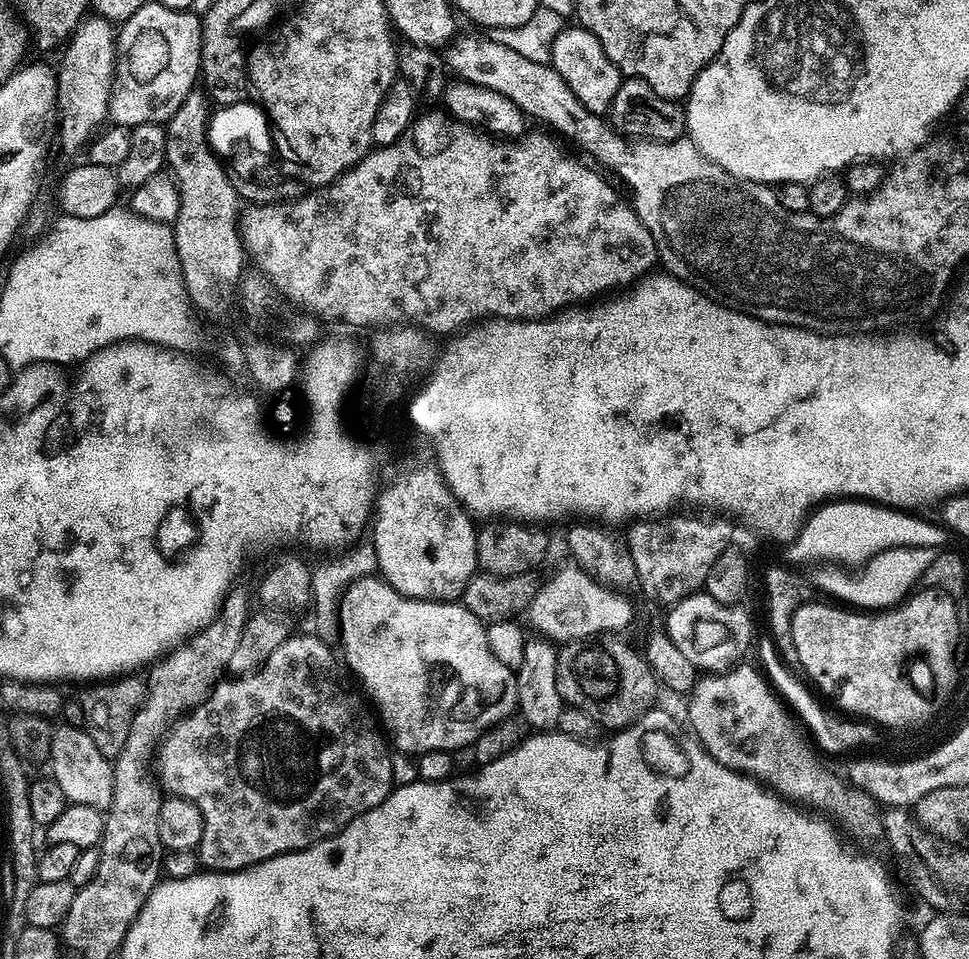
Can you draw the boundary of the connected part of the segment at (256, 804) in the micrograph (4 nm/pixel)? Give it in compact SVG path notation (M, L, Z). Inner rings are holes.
M315 634L289 635L288 639L282 642L282 646L278 646L278 650L274 650L274 654L270 654L270 658L266 658L266 662L255 672L250 672L247 676L221 679L199 706L174 725L161 745L158 753L158 779L161 785L171 795L188 799L201 811L204 825L198 852L208 852L208 861L203 864L205 869L214 872L237 872L251 864L308 848L327 836L333 836L341 828L345 828L355 816L378 806L392 792L393 753L390 751L389 741L378 727L365 697L359 691L351 692L340 681L340 676L336 673L337 653L335 656L328 648L331 647Z

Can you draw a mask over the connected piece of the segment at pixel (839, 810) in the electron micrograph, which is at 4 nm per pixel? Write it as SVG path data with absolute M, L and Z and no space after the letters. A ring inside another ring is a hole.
M740 664L727 672L701 677L689 695L688 720L695 732L693 735L704 751L710 753L720 765L756 780L787 803L827 816L833 823L838 822L856 841L879 841L883 837L883 815L876 800L856 785L845 782L842 776L840 778L822 762L823 757L763 673L746 665Z

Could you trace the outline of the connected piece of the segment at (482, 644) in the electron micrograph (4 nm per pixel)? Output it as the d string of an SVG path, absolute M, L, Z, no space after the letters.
M371 576L357 580L347 591L342 602L341 631L338 640L339 643L344 643L343 663L345 660L348 663L349 670L360 679L361 686L359 685L359 687L362 689L363 695L370 701L371 707L378 713L379 723L382 725L383 731L390 737L395 751L397 753L400 751L419 754L430 750L446 750L455 753L456 748L467 749L487 728L492 728L495 724L502 722L507 716L511 716L517 711L518 690L516 689L515 671L507 668L495 657L488 645L487 636L485 621L479 620L474 614L470 614L470 610L464 607L463 603L411 600L410 597L404 596L398 590L391 588L382 578Z

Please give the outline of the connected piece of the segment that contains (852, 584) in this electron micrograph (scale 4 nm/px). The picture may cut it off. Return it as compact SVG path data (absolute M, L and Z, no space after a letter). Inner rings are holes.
M910 546L886 549L863 565L862 576L850 578L844 573L847 571L822 568L819 569L822 571L817 574L816 582L820 589L830 592L834 597L840 599L837 601L851 607L870 612L888 610L899 605L911 593L911 590L921 581L926 568L934 562L937 553L937 549L932 547Z

